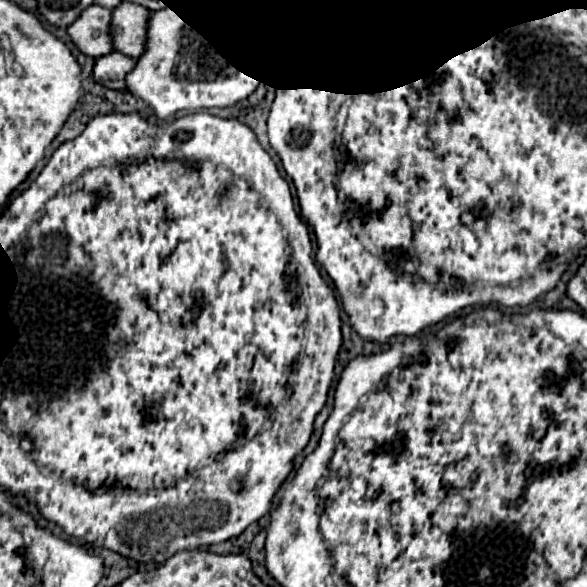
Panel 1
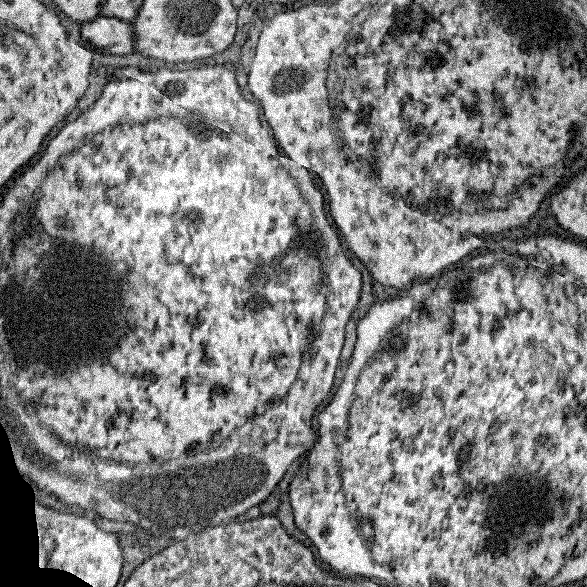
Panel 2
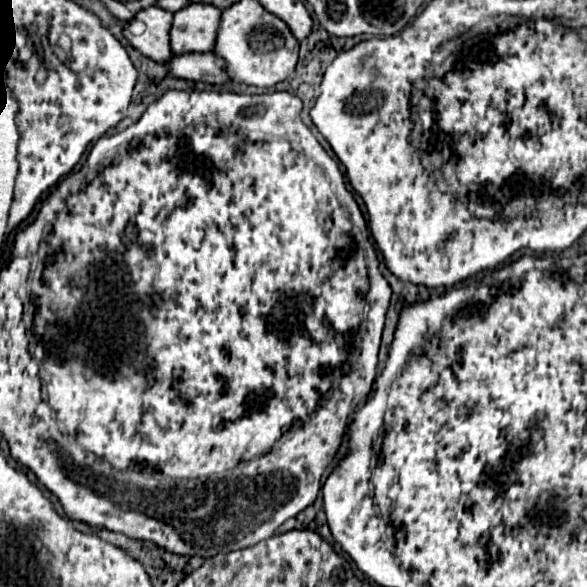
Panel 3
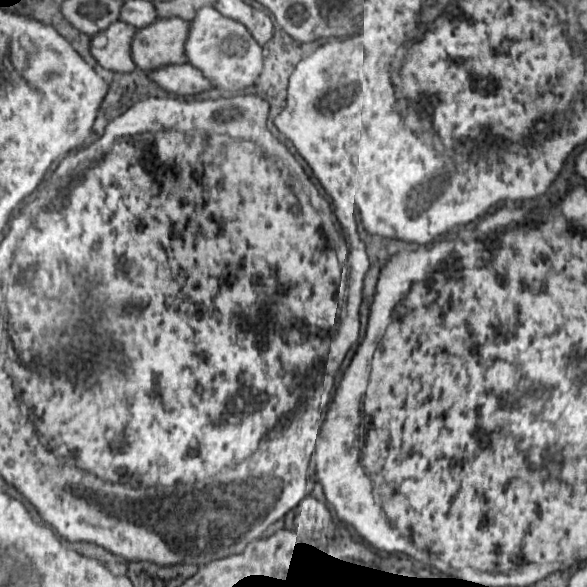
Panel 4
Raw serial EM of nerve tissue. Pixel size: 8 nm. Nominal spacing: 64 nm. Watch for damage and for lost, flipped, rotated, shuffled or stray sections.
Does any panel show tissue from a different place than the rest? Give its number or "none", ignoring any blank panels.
none

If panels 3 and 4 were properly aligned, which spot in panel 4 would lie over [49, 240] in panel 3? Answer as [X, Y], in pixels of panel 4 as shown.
[22, 256]

